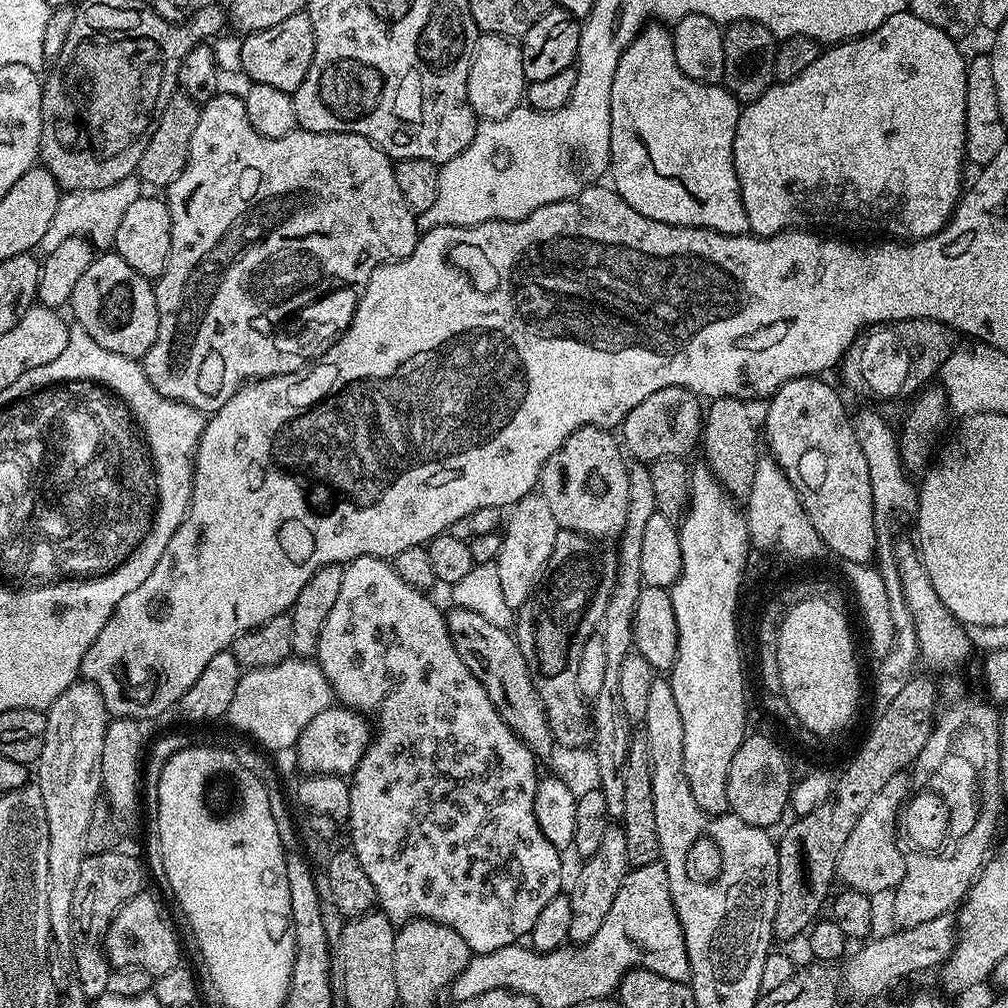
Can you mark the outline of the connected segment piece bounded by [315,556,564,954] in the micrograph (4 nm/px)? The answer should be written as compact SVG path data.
M359 556L357 560L348 561L342 574L338 599L334 601L330 615L326 617L326 626L322 626L322 638L318 642L315 659L330 682L333 697L343 707L355 708L374 725L374 735L368 741L368 749L362 754L348 786L350 814L346 827L352 831L350 850L356 855L358 862L362 862L362 870L366 870L366 878L370 878L374 886L379 911L383 912L393 925L399 926L408 920L433 920L450 926L454 934L460 935L462 942L466 942L469 953L493 952L511 944L521 943L531 933L538 913L546 907L546 902L561 895L560 883L564 880L564 864L560 861L562 852L550 842L546 842L534 818L537 757L512 728L506 726L494 702L490 702L482 682L478 682L478 678L470 674L466 662L462 662L458 650L454 650L445 613L439 612L435 602L427 600L420 591L417 585L407 584L387 559Z

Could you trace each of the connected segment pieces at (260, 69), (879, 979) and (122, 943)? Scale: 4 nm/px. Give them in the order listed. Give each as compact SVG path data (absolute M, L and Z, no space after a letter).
M307 11L290 14L275 26L266 30L249 32L242 39L242 66L240 72L248 75L253 84L274 86L274 90L293 93L306 78L310 62L314 58L314 26Z
M945 914L930 918L930 922L922 922L913 928L901 927L896 931L900 932L894 933L893 936L877 935L869 939L863 946L857 947L860 949L856 953L853 951L847 957L848 965L842 968L842 992L847 999L849 996L852 1000L865 1002L883 997L891 984L896 984L915 972L924 972L927 968L939 969L956 946L958 928L953 917Z
M149 894L130 898L118 910L104 935L104 954L112 968L144 968L153 976L174 970L180 963L180 940L164 913L164 908Z

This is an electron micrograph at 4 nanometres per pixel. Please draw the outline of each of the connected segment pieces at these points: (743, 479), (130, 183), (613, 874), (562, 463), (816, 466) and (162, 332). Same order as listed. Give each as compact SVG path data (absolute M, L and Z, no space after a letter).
M735 396L715 397L705 409L702 420L701 447L704 448L706 466L736 500L746 500L754 482L757 462L762 458L759 452L760 432L748 410L749 405Z
M135 175L127 176L122 182L112 187L104 187L102 190L65 191L60 197L57 209L54 210L53 221L45 231L39 249L46 254L58 250L62 242L71 236L82 236L97 249L109 249L115 243L122 215L141 195L142 182Z
M610 826L602 837L598 849L580 865L580 873L576 876L576 885L567 893L570 898L570 934L568 940L573 945L585 944L598 934L598 926L610 914L610 906L614 906L614 898L618 898L618 890L622 890L622 882L627 878L630 865L626 854L626 834L623 827Z
M591 426L574 430L574 434L570 434L570 438L566 438L542 466L538 492L546 498L561 529L589 538L616 538L624 531L629 465L624 464L625 453L617 437L615 440L612 435L609 429Z
M803 376L781 386L767 401L768 413L762 422L762 432L768 435L771 459L796 485L806 514L818 530L825 549L840 560L850 558L854 564L867 564L877 555L878 527L871 497L870 471L865 455L858 444L853 428L853 417L844 409L844 400L824 381L824 378Z
M227 90L221 91L201 107L194 138L190 138L188 161L182 174L178 174L178 178L168 185L166 203L170 210L170 258L166 262L166 270L154 284L160 315L158 338L154 338L154 346L150 346L142 363L146 378L150 378L158 394L189 404L205 414L226 406L226 402L234 398L236 391L249 378L292 376L319 360L350 326L360 295L366 282L370 282L373 270L391 264L393 260L404 260L412 253L418 239L417 217L406 206L406 198L402 198L398 182L394 182L393 161L379 146L349 132L297 130L282 138L266 138L250 126L243 99L239 95L231 96Z

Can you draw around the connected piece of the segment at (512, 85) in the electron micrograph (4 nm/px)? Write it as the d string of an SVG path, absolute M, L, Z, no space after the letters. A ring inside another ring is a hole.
M493 32L477 35L470 70L466 78L466 94L480 120L501 120L516 112L526 96L526 81L522 70L520 44L515 39Z

